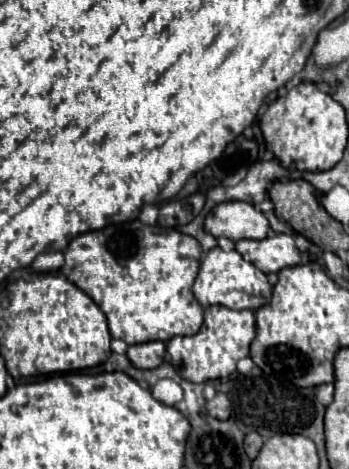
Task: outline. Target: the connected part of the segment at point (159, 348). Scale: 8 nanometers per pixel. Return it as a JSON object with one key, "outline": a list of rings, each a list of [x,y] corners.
{"outline":[[[160,340],[134,344],[126,354],[136,368],[158,368],[166,360],[166,344]]]}

